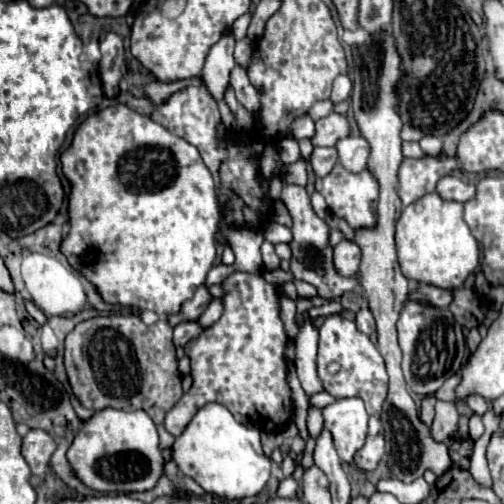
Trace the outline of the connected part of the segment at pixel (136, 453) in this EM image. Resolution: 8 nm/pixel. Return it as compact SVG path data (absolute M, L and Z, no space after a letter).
M104 408L82 424L68 450L68 462L78 478L98 492L150 490L158 484L166 464L152 418L144 410L124 412L114 408Z

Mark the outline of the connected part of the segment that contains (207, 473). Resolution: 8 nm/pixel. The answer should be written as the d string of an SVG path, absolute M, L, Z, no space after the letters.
M206 404L198 410L172 446L180 472L198 482L206 492L218 494L226 500L256 496L270 478L272 460L262 450L260 428L236 422L222 404Z

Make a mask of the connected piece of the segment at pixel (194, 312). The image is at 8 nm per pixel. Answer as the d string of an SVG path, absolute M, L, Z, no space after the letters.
M202 284L200 290L196 290L196 294L194 294L188 302L184 302L182 310L180 310L176 316L168 316L168 322L170 322L172 326L176 326L176 324L180 324L180 322L184 322L184 320L198 320L200 314L208 308L210 300L212 300L212 294L210 294L208 286Z

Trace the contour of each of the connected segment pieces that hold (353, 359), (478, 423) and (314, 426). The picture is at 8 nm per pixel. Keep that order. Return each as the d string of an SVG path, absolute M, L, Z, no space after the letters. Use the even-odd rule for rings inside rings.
M330 314L324 318L324 324L320 328L320 340L318 340L318 376L324 384L324 390L330 392L336 398L362 398L366 404L366 412L372 414L380 414L380 408L386 400L386 392L388 392L388 374L386 374L386 366L384 366L384 358L378 352L378 348L372 344L372 340L362 334L354 320L350 320L348 316L342 314ZM328 362L340 362L340 372L330 376L326 372L326 364Z
M472 416L470 422L468 422L468 430L470 430L470 438L472 440L478 440L482 434L484 434L484 424L482 424L482 418L480 416Z
M308 406L308 432L312 438L316 438L320 434L324 426L324 418L322 418L322 410L316 406Z

